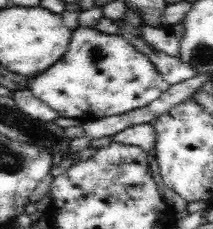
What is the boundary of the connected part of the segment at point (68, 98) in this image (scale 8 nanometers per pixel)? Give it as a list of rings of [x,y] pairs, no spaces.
[[[95,27],[71,30],[65,55],[40,73],[24,76],[26,88],[61,117],[102,119],[122,115],[150,103],[169,88],[146,54],[130,44],[122,34],[110,35]]]

